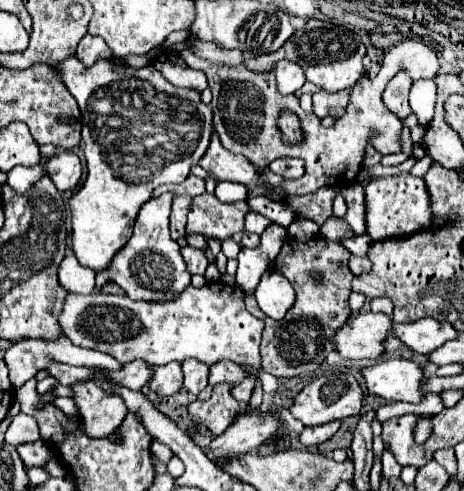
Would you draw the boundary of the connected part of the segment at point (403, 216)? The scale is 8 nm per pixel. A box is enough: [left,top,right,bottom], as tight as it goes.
[365,173,433,241]

